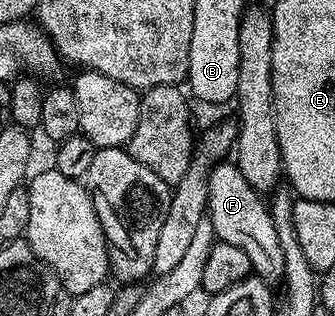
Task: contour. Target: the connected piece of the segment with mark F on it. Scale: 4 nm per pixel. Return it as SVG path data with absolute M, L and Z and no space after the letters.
M221 161L211 168L212 175L207 176L208 204L207 222L211 223L215 238L226 245L242 249L250 257L253 272L265 281L283 280L284 258L282 243L278 241L278 229L274 229L269 204L262 200L261 192L248 184L246 177L236 168L235 162Z

